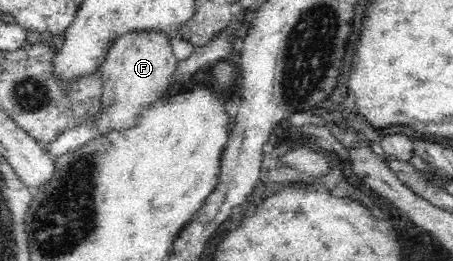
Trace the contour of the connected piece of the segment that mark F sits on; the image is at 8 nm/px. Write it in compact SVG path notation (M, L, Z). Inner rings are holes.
M134 29L112 41L102 64L104 90L100 100L94 134L132 126L140 112L153 100L168 95L173 70L179 61L174 54L173 38L160 29Z

